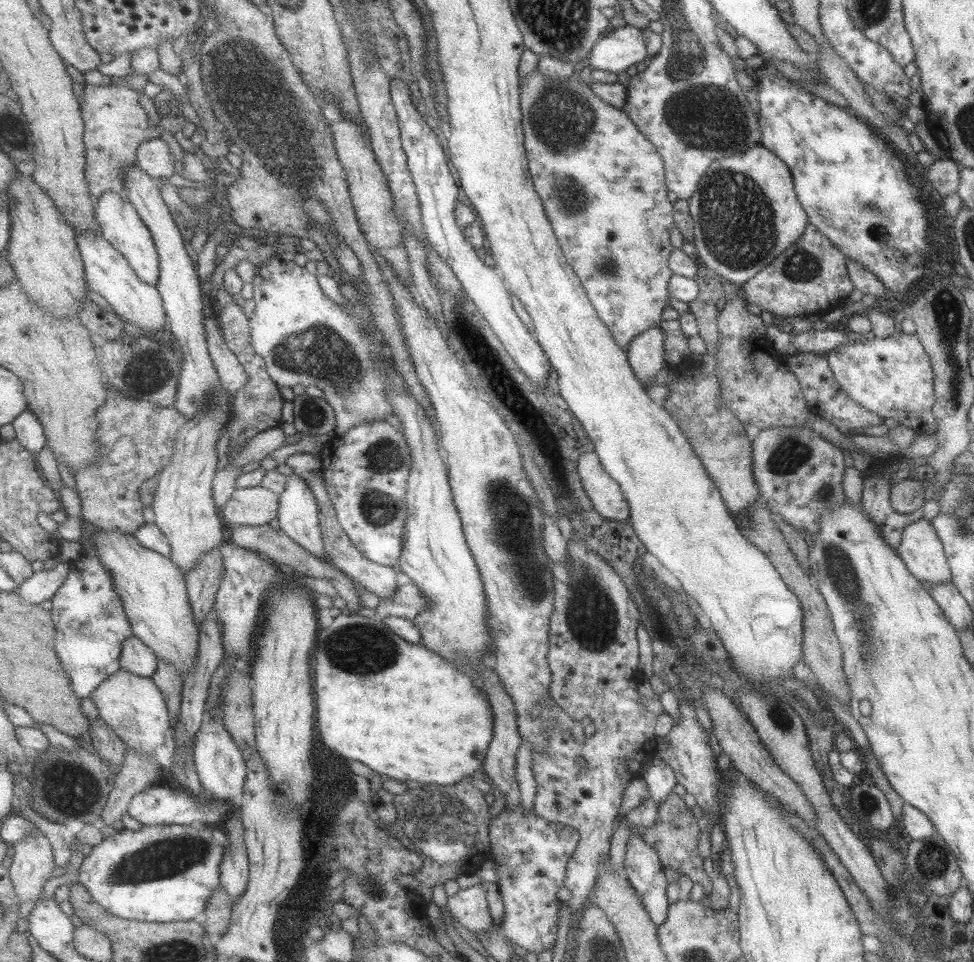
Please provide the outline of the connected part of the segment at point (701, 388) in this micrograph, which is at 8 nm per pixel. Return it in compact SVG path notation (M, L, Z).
M673 366L668 370L671 374L666 378L665 386L669 392L662 407L677 421L695 456L715 484L727 511L731 515L741 514L745 508L751 508L753 502L761 501L751 471L752 442L745 436L744 426L720 401L719 385L715 382L713 372L705 372L705 380L693 382L693 378L685 378L685 382L681 382L672 374L672 370L675 370Z

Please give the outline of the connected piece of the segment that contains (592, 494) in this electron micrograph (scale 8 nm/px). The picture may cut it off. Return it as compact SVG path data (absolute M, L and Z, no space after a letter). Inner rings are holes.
M591 451L581 456L579 474L597 515L617 522L630 518L630 508L621 486L602 468L597 453Z

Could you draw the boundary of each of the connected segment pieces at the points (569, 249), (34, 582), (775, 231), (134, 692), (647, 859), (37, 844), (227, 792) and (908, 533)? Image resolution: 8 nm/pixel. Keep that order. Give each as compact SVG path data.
M536 68L527 76L522 85L522 114L524 116L522 124L526 134L526 151L530 160L530 173L534 177L534 185L538 189L539 196L543 199L547 214L554 225L554 231L562 244L563 252L566 253L567 261L574 266L574 270L582 280L598 317L603 321L603 324L606 324L606 327L613 333L614 340L626 352L626 348L629 347L634 336L655 326L659 327L661 310L670 297L667 285L672 272L667 267L667 258L673 250L669 243L669 228L674 225L671 219L672 202L667 199L668 188L665 184L661 157L658 152L655 152L654 145L650 143L649 139L643 136L643 132L640 132L638 126L635 126L635 122L631 121L628 114L601 100L591 88L591 81L585 85L579 81L577 74L572 83L569 81L559 82L548 78Z
M61 561L51 570L43 568L42 571L34 572L29 580L20 585L19 594L27 604L38 605L51 601L68 579L71 567L70 562Z
M760 144L711 161L687 201L694 224L694 259L723 282L739 286L789 248L808 223L787 165Z
M121 669L105 679L89 696L97 706L102 718L127 744L128 751L134 750L144 756L154 756L155 750L167 742L173 727L173 717L166 696L151 678Z
M628 825L627 850L623 857L623 871L628 883L639 895L649 918L659 927L666 919L669 906L665 889L667 882L664 867L657 853L638 834L633 834Z
M36 828L36 832L32 832L30 838L13 847L15 854L9 869L20 901L27 902L28 900L38 900L38 898L42 898L45 885L52 878L51 874L53 874L56 865L54 848L51 841L45 836L42 830Z
M221 716L207 718L204 721L195 737L194 763L204 788L209 790L215 801L231 800L236 806L241 806L249 774L249 762L241 748L233 741L231 733L225 728Z
M919 518L903 529L897 553L904 567L919 582L933 585L952 580L943 546L931 522L925 518Z

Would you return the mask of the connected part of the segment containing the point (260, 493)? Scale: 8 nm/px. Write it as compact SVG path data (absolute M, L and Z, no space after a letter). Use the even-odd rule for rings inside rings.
M263 486L238 488L221 514L229 524L263 526L280 515L280 496Z

